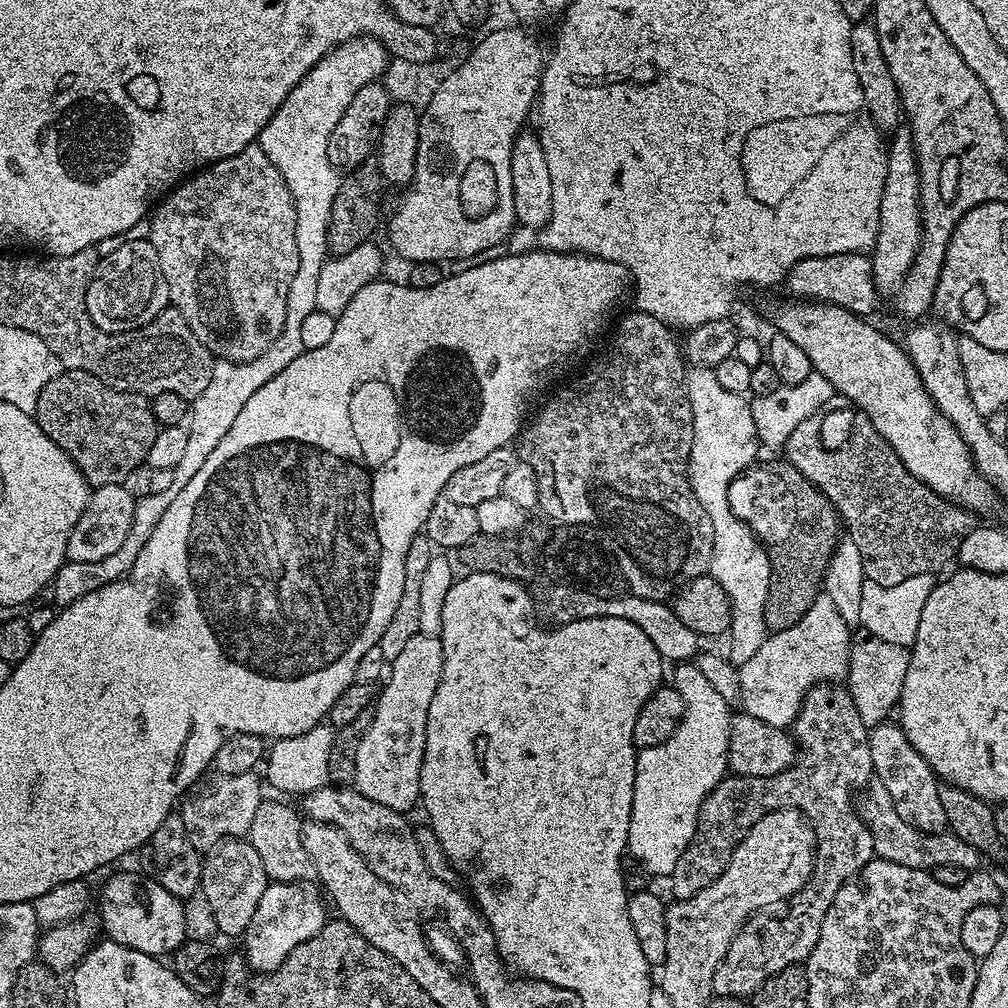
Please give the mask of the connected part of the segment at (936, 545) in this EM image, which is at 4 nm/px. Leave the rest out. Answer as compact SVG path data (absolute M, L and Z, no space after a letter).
M856 407L856 414L858 416L862 414L862 418L858 418L858 422L856 422L854 448L856 450L862 448L868 452L868 456L864 460L864 472L860 476L854 476L854 474L850 476L846 472L844 478L838 480L838 478L828 478L828 474L824 470L820 470L822 466L814 468L814 464L818 460L816 446L802 446L802 436L798 442L798 430L794 430L794 434L790 434L790 438L783 446L782 452L787 463L795 466L840 513L841 521L846 525L854 545L858 546L867 579L878 582L878 586L898 586L898 582L906 582L906 578L914 578L914 574L939 573L938 570L943 564L954 560L960 551L962 540L970 534L974 527L973 513L969 512L967 508L955 504L954 501L938 495L934 490L930 490L930 486L926 486L918 478L914 478L914 474L910 474L906 470L902 458L898 458L898 454L894 454L890 442L886 442L886 438L882 438L882 434L878 434L878 430L874 430L870 418L866 418L864 411Z

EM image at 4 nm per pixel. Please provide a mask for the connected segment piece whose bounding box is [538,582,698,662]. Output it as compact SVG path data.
M559 582L549 583L549 588L541 596L538 596L538 608L544 611L544 616L553 625L569 624L575 620L586 618L626 618L626 622L634 622L650 642L654 642L654 650L665 661L688 662L697 655L698 637L690 626L682 626L682 618L672 607L662 600L647 600L641 596L625 594L623 596L599 596L590 590L573 588L570 584Z

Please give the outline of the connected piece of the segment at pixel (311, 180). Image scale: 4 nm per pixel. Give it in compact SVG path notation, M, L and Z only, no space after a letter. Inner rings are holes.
M353 36L351 40L336 45L305 74L302 82L298 82L294 86L294 90L288 92L288 97L282 102L282 106L278 106L274 118L270 118L270 122L260 131L258 137L260 148L266 154L266 158L270 158L270 162L274 162L274 166L278 166L278 174L282 174L282 178L290 190L290 198L294 198L294 206L296 207L294 238L298 242L298 274L294 274L294 282L290 282L290 294L286 298L286 322L276 341L253 360L236 364L233 360L217 359L213 363L212 377L209 384L206 385L206 390L202 390L202 394L195 397L190 404L190 415L186 421L188 430L186 450L174 468L174 482L170 482L168 490L146 492L143 493L144 496L137 497L134 521L131 522L130 531L126 534L126 541L114 550L114 554L95 562L65 561L59 568L50 588L50 593L52 592L57 607L68 607L78 598L82 598L96 589L101 589L102 586L109 585L110 582L125 579L131 573L133 564L137 561L138 554L141 553L142 546L153 533L154 526L158 524L159 518L162 518L166 506L170 506L170 503L177 497L178 490L182 490L182 486L186 486L186 482L190 482L190 478L194 478L194 474L198 474L202 462L206 462L206 458L210 458L214 446L218 446L218 442L222 442L226 430L230 430L230 426L234 426L234 418L238 418L238 410L242 410L242 406L246 406L246 402L250 402L251 396L258 394L258 390L262 390L262 386L266 386L266 382L270 382L270 378L274 378L274 374L286 370L286 366L290 366L290 362L294 362L294 358L298 358L301 352L305 351L301 339L301 325L305 321L306 315L316 310L318 274L322 270L324 261L330 256L328 251L330 206L334 206L334 194L338 194L338 186L342 182L341 173L333 166L326 154L326 146L330 142L330 134L334 130L334 126L338 126L338 118L342 118L342 114L346 110L346 106L350 106L354 94L358 94L358 90L362 90L362 86L379 81L380 75L383 74L384 67L388 63L390 63L390 57L387 50L373 36Z

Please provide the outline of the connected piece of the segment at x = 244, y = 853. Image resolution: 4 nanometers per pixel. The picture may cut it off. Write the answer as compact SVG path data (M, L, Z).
M237 838L235 840L223 840L203 857L204 869L200 875L199 891L204 892L204 900L208 903L208 912L212 915L212 920L216 923L216 928L220 932L225 932L228 936L243 937L245 930L250 926L250 918L254 918L254 910L258 910L258 901L262 894L268 889L269 879L266 869L262 866L262 858L258 858L258 850L247 838Z

